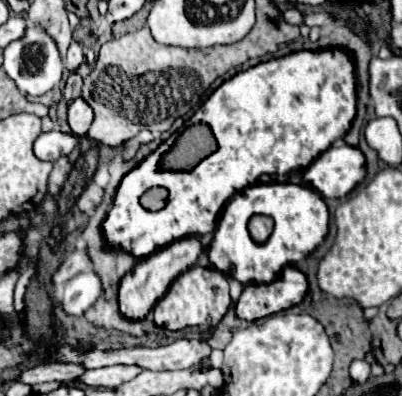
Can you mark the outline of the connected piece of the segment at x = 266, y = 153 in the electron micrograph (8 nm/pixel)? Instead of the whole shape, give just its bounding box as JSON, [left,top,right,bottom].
[103,47,357,259]

